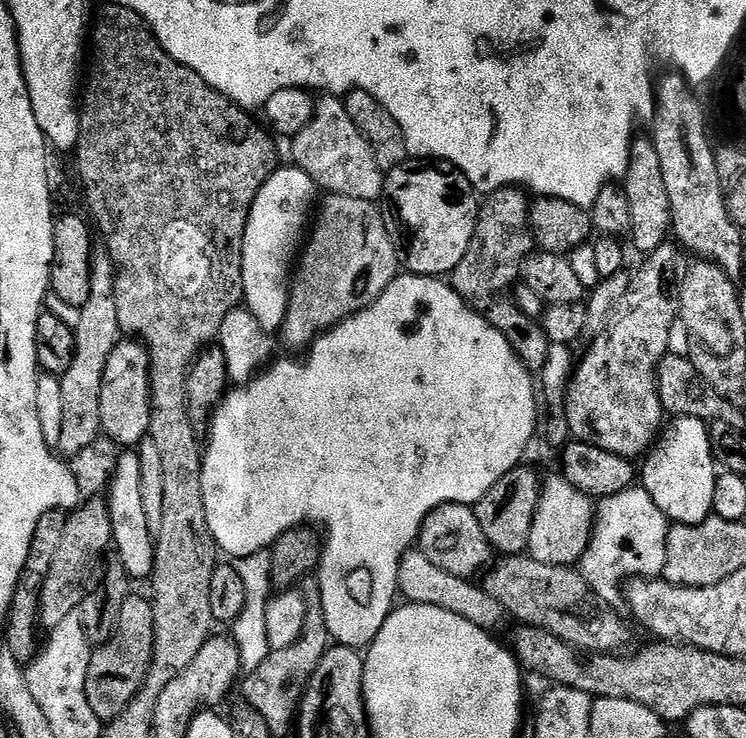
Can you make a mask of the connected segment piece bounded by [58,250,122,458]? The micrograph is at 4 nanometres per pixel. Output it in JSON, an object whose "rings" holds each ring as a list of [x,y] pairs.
{"rings":[[[97,251],[91,257],[89,284],[89,300],[81,308],[81,322],[74,327],[75,348],[72,349],[72,361],[59,377],[62,386],[62,438],[58,452],[64,458],[73,458],[86,451],[101,435],[102,378],[114,346],[122,339],[116,305],[116,270],[112,267],[107,251]]]}

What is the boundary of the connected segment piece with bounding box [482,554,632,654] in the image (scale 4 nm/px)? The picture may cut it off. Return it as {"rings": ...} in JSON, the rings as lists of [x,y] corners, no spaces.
{"rings":[[[531,554],[506,556],[497,559],[483,573],[482,587],[490,598],[494,598],[504,607],[505,613],[512,616],[521,625],[529,628],[541,628],[558,638],[562,642],[570,642],[570,646],[578,646],[587,652],[611,652],[620,654],[632,640],[632,632],[628,624],[615,612],[609,601],[602,599],[598,593],[584,580],[583,575],[572,566],[550,566],[546,562],[538,562]]]}

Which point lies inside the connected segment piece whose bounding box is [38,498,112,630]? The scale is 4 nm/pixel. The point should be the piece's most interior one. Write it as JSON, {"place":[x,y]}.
{"place":[88,527]}

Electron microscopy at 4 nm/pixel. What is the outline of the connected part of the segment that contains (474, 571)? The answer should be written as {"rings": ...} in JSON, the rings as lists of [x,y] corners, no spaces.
{"rings":[[[444,504],[434,509],[420,527],[418,551],[426,554],[438,570],[446,570],[446,574],[454,574],[463,580],[479,577],[494,560],[492,543],[486,534],[482,534],[476,513],[467,504]]]}

